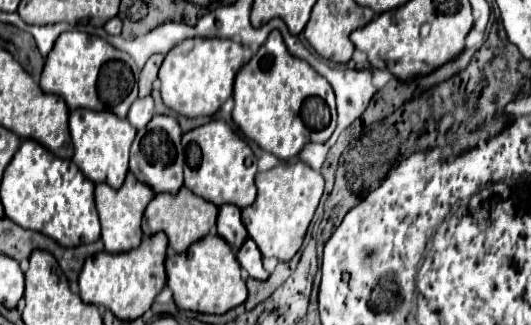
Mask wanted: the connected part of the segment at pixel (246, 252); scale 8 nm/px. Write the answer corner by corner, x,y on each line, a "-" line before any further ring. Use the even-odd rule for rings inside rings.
250,237
238,249
238,255
236,257
238,257
238,263
242,265
242,269
246,269
250,277
260,279
260,281
264,281
264,279
270,277
270,273
262,267
262,253
260,253
258,245

